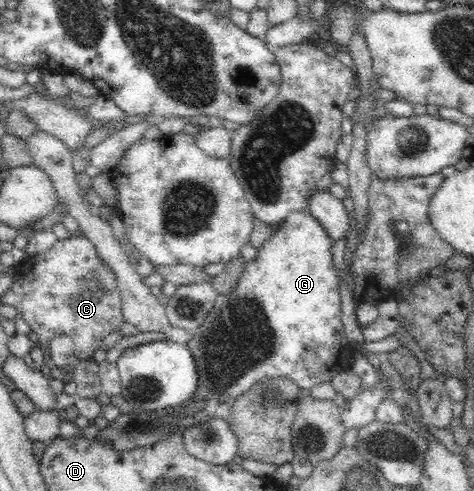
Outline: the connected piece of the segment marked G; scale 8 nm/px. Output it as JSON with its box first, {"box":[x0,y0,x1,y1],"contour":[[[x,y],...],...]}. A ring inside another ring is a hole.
{"box":[93,210,354,454],"contour":[[[298,210],[288,214],[283,222],[275,228],[271,239],[258,249],[257,258],[246,263],[245,271],[238,281],[238,284],[232,289],[232,292],[230,292],[230,294],[224,293],[217,295],[215,305],[208,313],[206,320],[204,320],[196,330],[191,332],[192,338],[188,342],[187,347],[190,349],[192,357],[194,357],[196,372],[198,372],[198,388],[196,388],[196,392],[194,392],[193,396],[186,403],[178,404],[176,407],[169,407],[160,411],[152,411],[152,413],[132,412],[130,414],[120,414],[114,421],[109,422],[104,429],[100,429],[93,440],[97,442],[110,442],[112,449],[119,454],[132,452],[136,450],[136,448],[148,448],[148,446],[158,444],[158,442],[162,442],[162,440],[168,440],[172,434],[181,434],[181,436],[183,436],[183,434],[188,431],[188,427],[181,427],[175,421],[187,416],[185,411],[189,408],[191,403],[196,402],[196,398],[198,398],[198,400],[206,400],[206,402],[231,404],[240,398],[240,394],[248,392],[250,388],[256,387],[261,383],[268,383],[268,380],[272,381],[278,378],[288,377],[288,379],[294,381],[300,389],[311,389],[323,383],[331,383],[332,378],[338,373],[348,371],[354,354],[354,347],[352,342],[346,338],[344,325],[342,324],[340,292],[338,291],[338,273],[336,273],[336,269],[334,269],[332,252],[330,251],[332,242],[333,239],[324,230],[324,227],[320,226],[320,223],[318,223],[310,213]]]}

